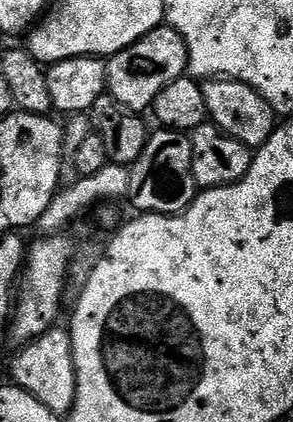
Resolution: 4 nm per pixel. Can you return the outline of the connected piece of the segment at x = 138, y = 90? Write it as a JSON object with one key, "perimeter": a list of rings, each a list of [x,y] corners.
{"perimeter":[[[160,25],[157,29],[145,33],[145,37],[138,39],[131,47],[110,56],[106,65],[106,94],[112,95],[126,111],[147,113],[154,108],[157,93],[161,93],[165,85],[173,85],[173,81],[188,74],[187,46],[177,29]]]}

